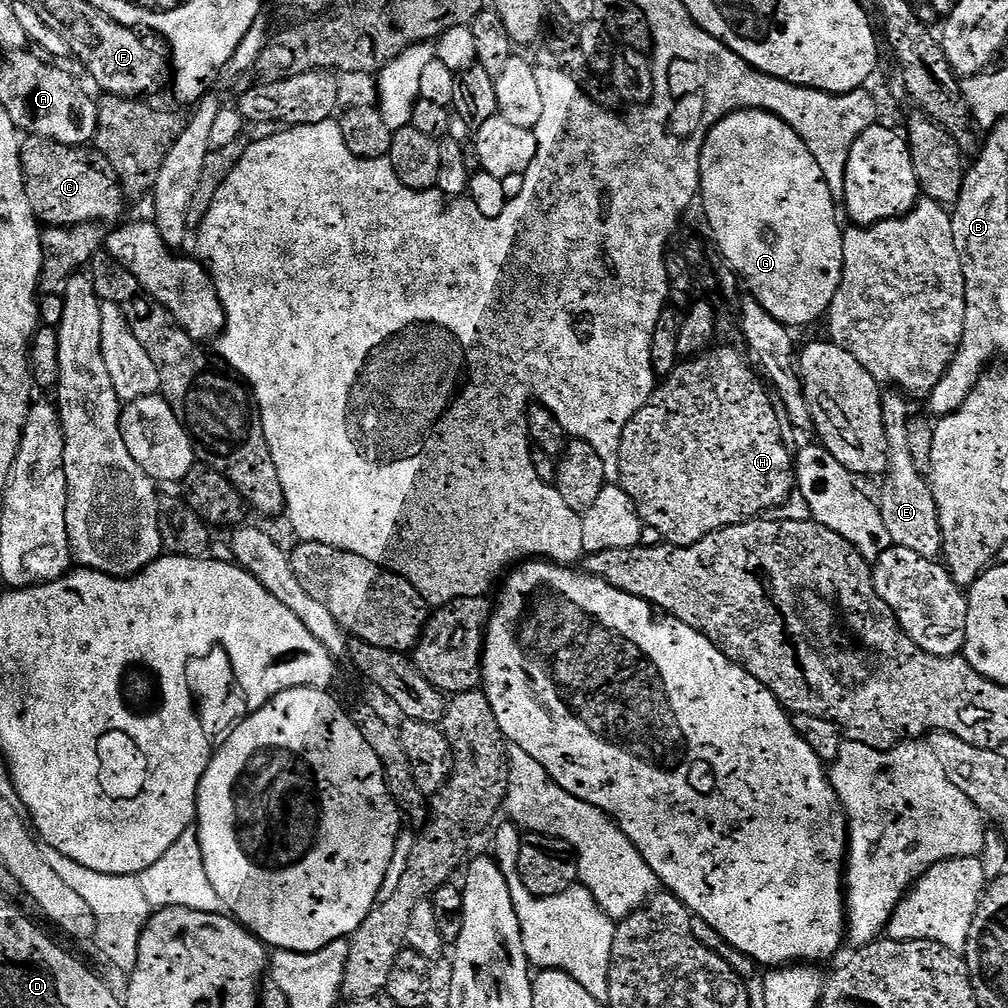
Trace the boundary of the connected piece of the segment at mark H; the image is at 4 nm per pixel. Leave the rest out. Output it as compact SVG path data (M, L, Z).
M716 346L695 358L685 359L659 381L652 399L636 411L634 418L626 422L626 430L622 430L618 484L633 500L641 521L654 526L667 543L680 548L696 544L723 528L759 517L767 508L783 503L793 492L794 456L791 451L788 453L780 433L781 413L765 381L752 368L748 368L736 348Z

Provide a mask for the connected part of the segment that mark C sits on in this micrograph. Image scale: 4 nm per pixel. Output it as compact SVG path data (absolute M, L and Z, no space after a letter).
M28 136L20 145L20 157L26 198L30 198L30 206L41 225L67 226L103 222L112 226L121 219L119 216L123 214L124 204L126 205L124 187L120 185L120 178L114 166L104 157L103 152L95 151L88 146L71 148L68 144L59 144L41 136Z

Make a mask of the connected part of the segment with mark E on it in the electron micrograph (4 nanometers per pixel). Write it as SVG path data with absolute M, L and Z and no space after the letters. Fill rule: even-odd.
M903 393L894 396L883 395L883 425L886 426L887 470L883 479L882 492L878 495L880 513L886 530L895 547L914 550L927 560L936 560L943 551L941 526L938 522L937 504L934 502L932 487L923 473L914 466L910 455L909 422L912 410Z

